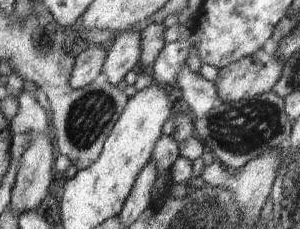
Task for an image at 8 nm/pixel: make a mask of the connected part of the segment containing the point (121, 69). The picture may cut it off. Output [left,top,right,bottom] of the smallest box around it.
[102,30,141,86]

